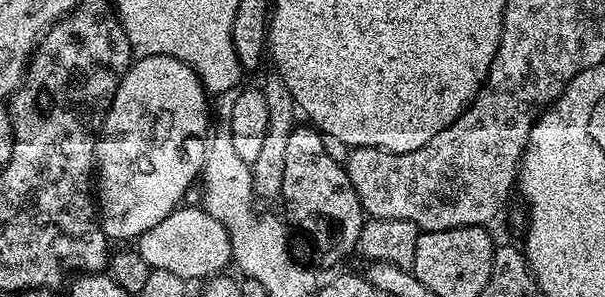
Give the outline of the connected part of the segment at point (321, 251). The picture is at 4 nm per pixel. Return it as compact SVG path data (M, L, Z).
M295 127L285 150L285 166L280 204L286 208L285 220L289 228L294 229L310 244L310 253L322 265L334 265L342 261L350 252L358 249L358 240L364 220L364 210L356 195L356 187L352 187L352 179L348 179L345 165L336 163L325 151L323 134L313 127Z

